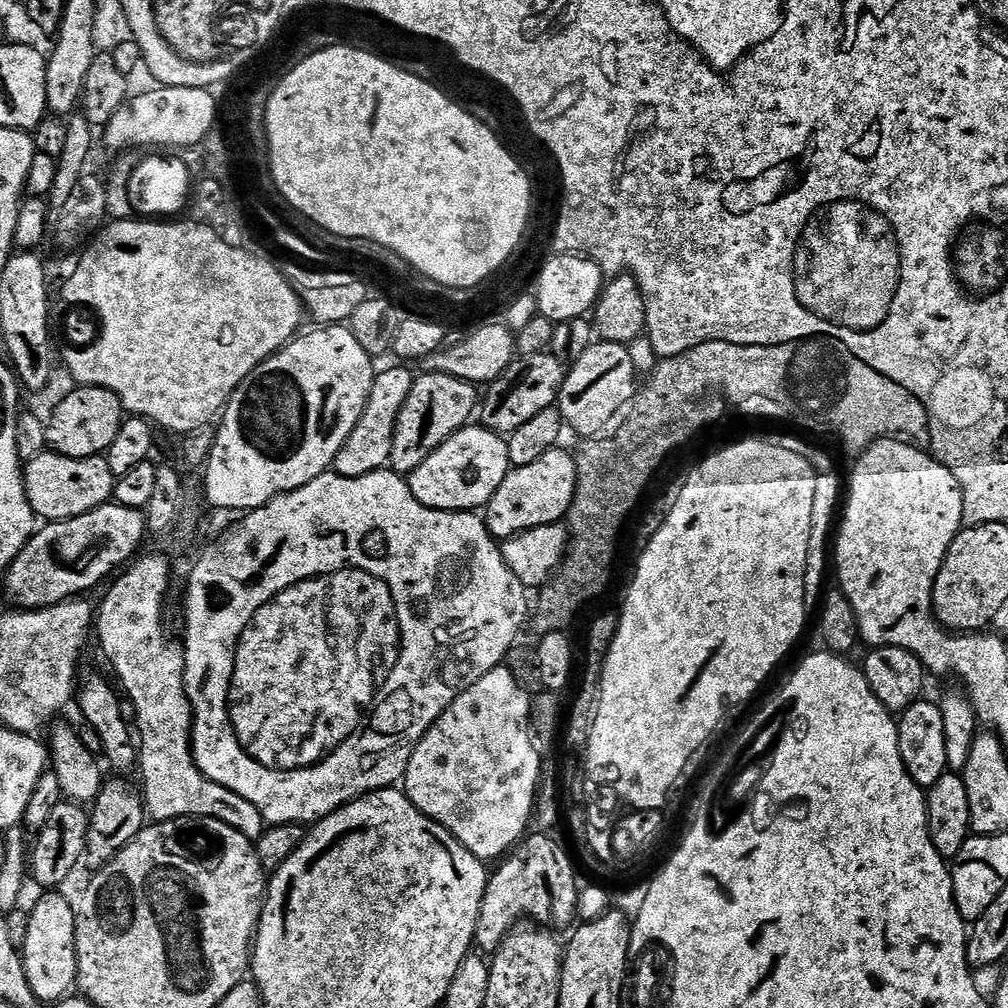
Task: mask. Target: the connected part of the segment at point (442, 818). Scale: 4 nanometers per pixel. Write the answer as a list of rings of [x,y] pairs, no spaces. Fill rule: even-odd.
[[[505,666],[478,678],[417,742],[402,777],[408,801],[485,862],[511,853],[534,816],[542,752],[529,729],[532,701],[522,685]]]

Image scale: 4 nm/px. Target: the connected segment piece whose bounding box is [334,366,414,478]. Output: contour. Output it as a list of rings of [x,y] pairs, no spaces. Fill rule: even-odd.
[[[411,367],[384,368],[372,377],[370,398],[362,410],[362,418],[358,418],[358,426],[350,430],[350,438],[342,442],[342,450],[338,450],[334,470],[346,478],[358,478],[371,472],[379,472],[389,467],[390,450],[394,446],[394,426],[398,422],[398,410],[402,410],[402,402],[410,395],[414,372]]]

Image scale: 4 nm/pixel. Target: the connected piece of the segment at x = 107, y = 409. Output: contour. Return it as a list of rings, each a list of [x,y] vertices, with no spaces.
[[[80,386],[75,390],[77,392],[70,393],[53,410],[52,417],[47,417],[47,447],[53,452],[70,458],[90,458],[107,453],[110,442],[114,442],[121,424],[126,419],[120,399],[105,388]]]

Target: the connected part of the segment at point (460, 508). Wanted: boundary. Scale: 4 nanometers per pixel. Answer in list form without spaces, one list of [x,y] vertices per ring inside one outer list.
[[[469,426],[459,428],[453,436],[446,438],[446,442],[442,442],[442,446],[438,446],[438,450],[434,450],[434,454],[430,454],[430,458],[426,458],[426,462],[422,462],[422,466],[418,466],[418,470],[410,473],[406,479],[414,498],[418,498],[422,506],[443,512],[472,512],[488,505],[509,470],[507,439],[501,433],[492,432],[483,426]]]

